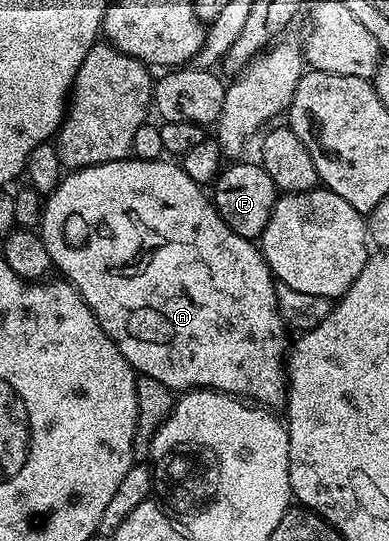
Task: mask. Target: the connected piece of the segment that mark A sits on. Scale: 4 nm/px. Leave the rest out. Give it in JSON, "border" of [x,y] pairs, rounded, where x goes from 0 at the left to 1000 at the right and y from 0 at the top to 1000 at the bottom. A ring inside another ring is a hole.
{"border":[[[334,290],[275,298],[265,305],[201,309],[180,314],[159,329],[154,342],[113,370],[100,433],[121,453],[121,468],[139,495],[195,530],[213,556],[224,556],[260,606],[278,616],[285,630],[296,630],[306,652],[316,652],[316,660],[342,677],[355,695],[398,697],[398,704],[419,704],[419,712],[429,712],[447,726],[499,719],[576,723],[581,730],[607,730],[684,756],[712,756],[738,738],[738,606],[712,569],[715,525],[704,518],[702,499],[671,471],[668,455],[653,444],[614,438],[614,431],[604,431],[604,423],[594,423],[584,409],[563,401],[545,366],[517,353],[524,353],[519,340],[491,335],[491,327],[481,327],[465,307],[422,292]]]}

